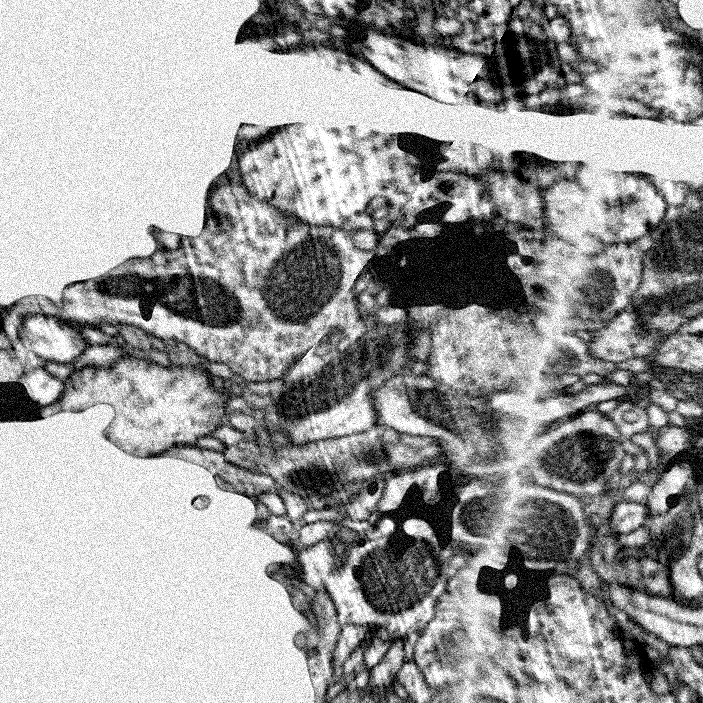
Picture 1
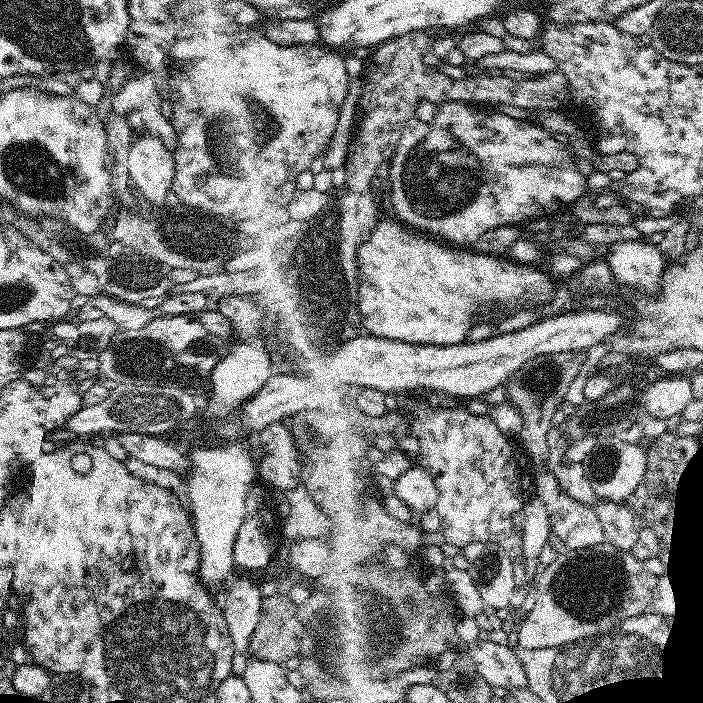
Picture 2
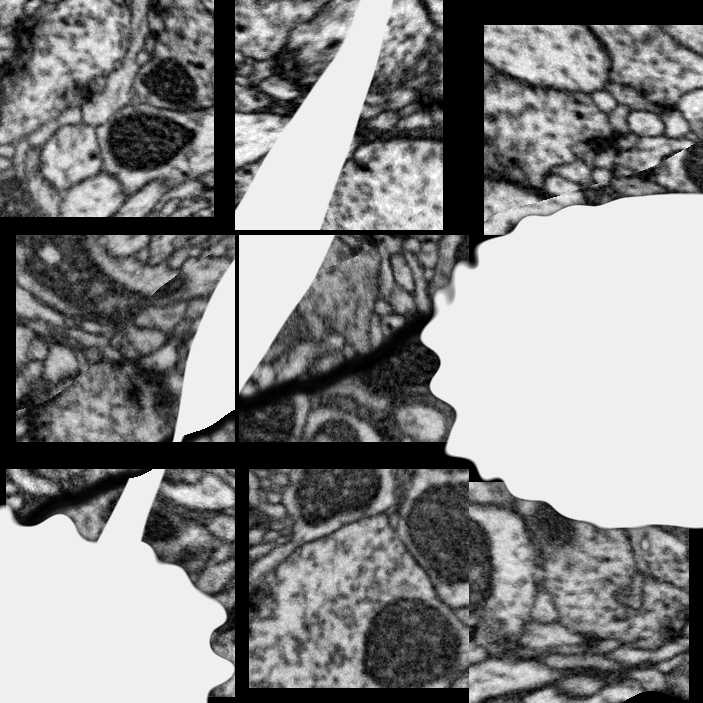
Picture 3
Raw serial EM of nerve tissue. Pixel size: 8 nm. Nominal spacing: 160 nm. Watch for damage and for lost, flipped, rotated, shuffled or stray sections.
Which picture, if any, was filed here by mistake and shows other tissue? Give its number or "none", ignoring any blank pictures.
none

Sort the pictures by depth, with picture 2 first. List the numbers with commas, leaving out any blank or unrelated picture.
2, 1, 3

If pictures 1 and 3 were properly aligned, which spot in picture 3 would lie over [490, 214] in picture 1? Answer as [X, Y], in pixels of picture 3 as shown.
[190, 181]

